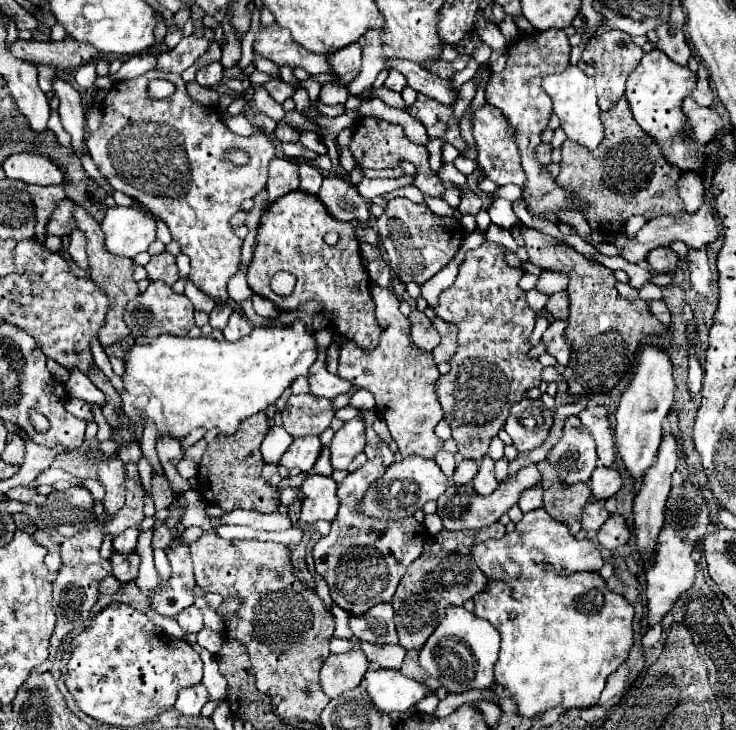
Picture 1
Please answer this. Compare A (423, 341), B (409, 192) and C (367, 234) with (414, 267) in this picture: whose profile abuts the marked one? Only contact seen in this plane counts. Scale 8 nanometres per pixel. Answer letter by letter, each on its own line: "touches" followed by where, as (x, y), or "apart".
A: apart
B: touches (407, 198)
C: touches (377, 234)

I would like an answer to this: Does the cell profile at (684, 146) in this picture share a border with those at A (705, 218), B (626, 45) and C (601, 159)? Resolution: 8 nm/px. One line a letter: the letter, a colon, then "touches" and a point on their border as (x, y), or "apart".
A: apart
B: touches (630, 74)
C: touches (650, 136)

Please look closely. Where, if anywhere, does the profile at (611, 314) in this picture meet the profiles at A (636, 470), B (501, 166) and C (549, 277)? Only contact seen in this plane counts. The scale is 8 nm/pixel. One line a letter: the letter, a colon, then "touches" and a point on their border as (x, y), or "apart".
A: touches (637, 357)
B: apart
C: touches (559, 272)

